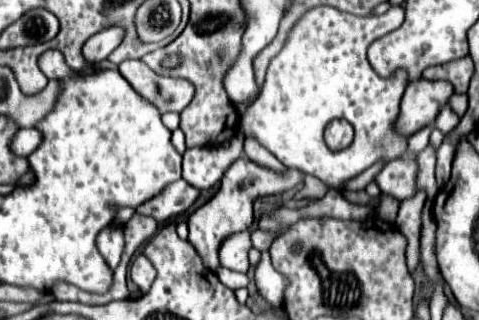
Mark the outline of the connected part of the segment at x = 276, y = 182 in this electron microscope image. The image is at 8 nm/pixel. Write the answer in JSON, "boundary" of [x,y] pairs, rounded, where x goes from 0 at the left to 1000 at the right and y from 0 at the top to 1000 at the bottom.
{"boundary":[[[497,494],[484,525],[476,525],[476,538],[463,556],[463,581],[451,600],[451,613],[443,625],[434,625],[426,644],[418,644],[390,681],[392,703],[392,753],[409,775],[418,806],[426,813],[426,825],[451,850],[459,831],[455,813],[455,781],[459,763],[497,725],[509,725],[526,706],[526,638],[534,619],[543,613],[559,613],[559,606],[585,606],[593,594],[605,594],[614,581],[622,581],[630,569],[630,538],[618,531],[601,531],[597,544],[576,544],[568,531],[543,525],[539,513],[514,500],[514,494]]]}

